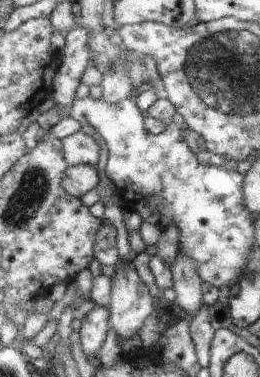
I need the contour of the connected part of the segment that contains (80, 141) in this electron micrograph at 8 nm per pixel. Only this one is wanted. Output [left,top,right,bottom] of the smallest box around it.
[63,131,101,168]

